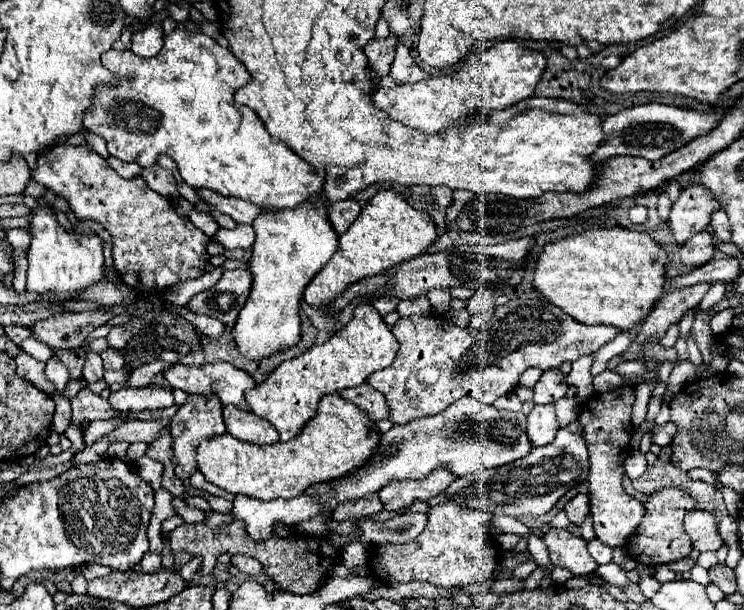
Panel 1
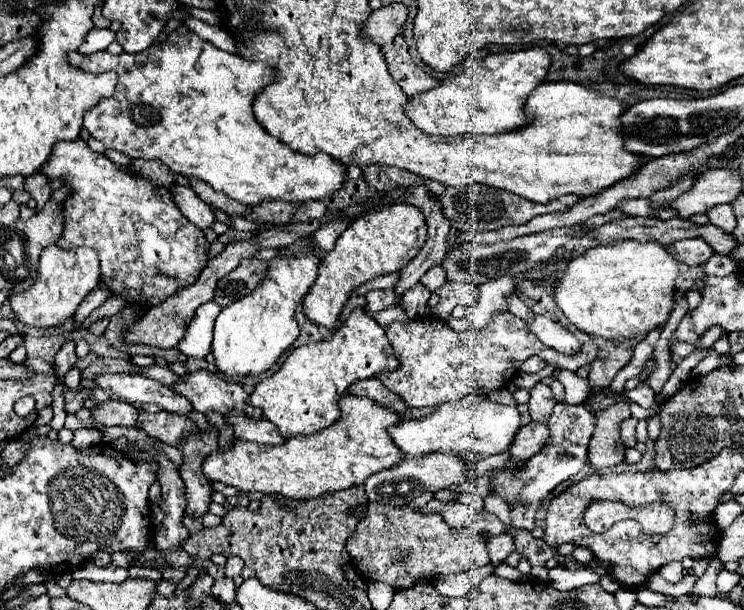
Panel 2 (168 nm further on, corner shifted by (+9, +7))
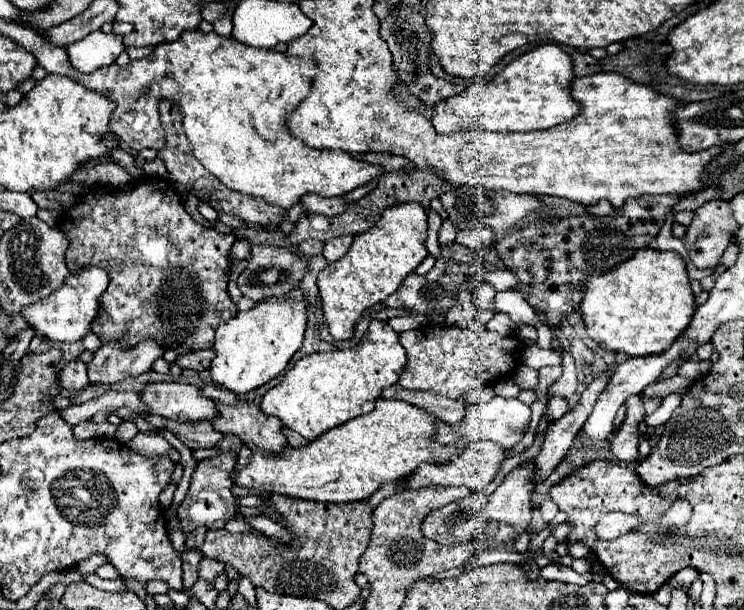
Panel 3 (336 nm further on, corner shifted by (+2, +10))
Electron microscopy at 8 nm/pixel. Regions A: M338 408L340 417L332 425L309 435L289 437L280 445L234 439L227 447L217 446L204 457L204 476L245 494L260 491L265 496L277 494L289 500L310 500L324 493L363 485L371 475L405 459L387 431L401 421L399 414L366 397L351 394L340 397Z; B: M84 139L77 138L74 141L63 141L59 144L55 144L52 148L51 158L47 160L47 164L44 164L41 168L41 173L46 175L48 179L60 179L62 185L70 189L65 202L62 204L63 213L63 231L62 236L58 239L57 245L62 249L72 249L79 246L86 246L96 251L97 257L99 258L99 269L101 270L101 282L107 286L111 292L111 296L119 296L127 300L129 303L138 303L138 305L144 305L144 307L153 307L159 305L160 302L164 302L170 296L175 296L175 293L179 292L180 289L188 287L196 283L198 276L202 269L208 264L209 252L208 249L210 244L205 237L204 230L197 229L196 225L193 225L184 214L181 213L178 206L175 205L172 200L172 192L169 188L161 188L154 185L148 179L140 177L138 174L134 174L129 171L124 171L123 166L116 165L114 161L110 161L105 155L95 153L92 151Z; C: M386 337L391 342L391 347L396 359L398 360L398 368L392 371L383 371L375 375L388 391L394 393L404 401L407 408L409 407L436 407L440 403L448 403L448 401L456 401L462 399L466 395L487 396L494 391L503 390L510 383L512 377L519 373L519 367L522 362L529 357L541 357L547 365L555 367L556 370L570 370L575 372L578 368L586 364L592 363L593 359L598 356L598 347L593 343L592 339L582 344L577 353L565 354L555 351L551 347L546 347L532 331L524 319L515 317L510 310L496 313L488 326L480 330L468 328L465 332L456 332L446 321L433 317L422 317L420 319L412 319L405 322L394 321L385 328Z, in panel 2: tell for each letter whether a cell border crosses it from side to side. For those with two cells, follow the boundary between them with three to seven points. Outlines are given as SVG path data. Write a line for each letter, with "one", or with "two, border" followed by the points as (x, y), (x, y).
A: one
B: one
C: one

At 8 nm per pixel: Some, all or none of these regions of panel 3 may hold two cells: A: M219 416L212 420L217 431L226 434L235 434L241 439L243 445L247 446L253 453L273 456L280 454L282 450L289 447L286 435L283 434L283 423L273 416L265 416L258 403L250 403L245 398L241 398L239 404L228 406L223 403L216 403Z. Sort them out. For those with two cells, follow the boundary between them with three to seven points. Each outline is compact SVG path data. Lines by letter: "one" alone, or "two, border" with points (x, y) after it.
A: one

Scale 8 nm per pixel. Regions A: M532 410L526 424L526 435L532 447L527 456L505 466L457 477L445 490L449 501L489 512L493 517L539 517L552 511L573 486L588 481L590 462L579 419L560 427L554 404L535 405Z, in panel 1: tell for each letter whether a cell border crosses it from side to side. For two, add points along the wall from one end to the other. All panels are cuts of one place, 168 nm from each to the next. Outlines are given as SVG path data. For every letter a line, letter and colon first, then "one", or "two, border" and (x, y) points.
A: two, border (559, 426), (549, 443), (544, 446), (532, 447)

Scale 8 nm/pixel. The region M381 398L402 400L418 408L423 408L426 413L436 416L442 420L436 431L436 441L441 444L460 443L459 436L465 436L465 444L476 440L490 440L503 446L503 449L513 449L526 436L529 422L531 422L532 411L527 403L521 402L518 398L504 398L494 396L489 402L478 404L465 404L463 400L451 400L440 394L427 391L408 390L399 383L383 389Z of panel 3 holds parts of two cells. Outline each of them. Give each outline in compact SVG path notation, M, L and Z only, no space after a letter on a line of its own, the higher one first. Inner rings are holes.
M399 383L383 389L381 398L402 400L402 402L423 408L426 413L442 420L442 423L462 422L467 409L467 404L463 400L451 400L443 395L422 390L408 390Z
M494 396L489 402L469 404L462 422L442 423L436 431L436 441L441 444L460 443L459 436L465 436L465 444L476 440L490 440L503 446L503 449L513 449L526 436L529 422L531 422L532 411L527 403L521 402L518 398L504 398Z

